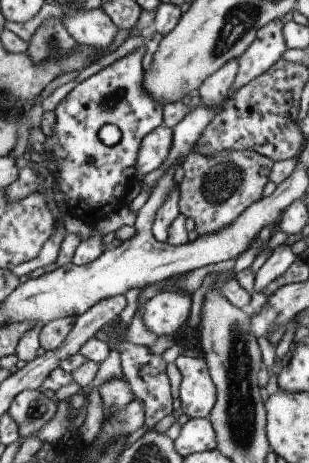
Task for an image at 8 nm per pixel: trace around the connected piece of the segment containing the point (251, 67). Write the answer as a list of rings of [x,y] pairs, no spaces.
[[[273,19],[257,32],[254,42],[237,58],[238,69],[228,96],[248,80],[265,72],[282,57],[287,49],[282,35],[283,25],[284,20]]]

